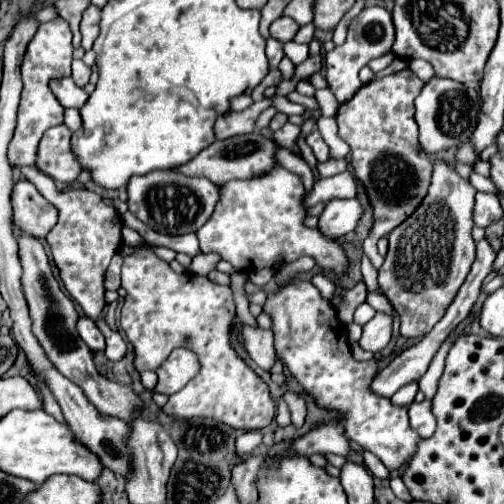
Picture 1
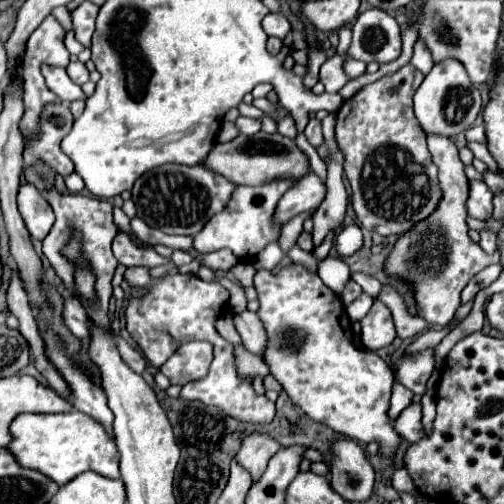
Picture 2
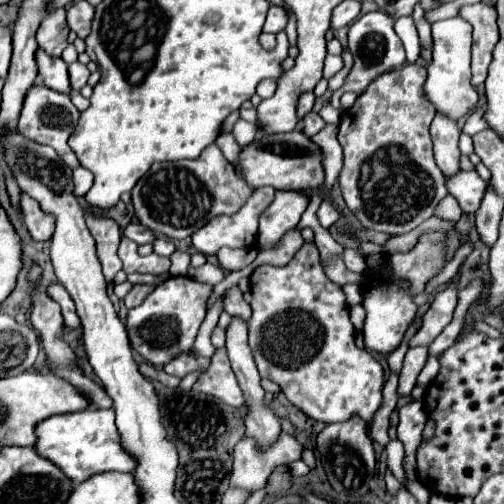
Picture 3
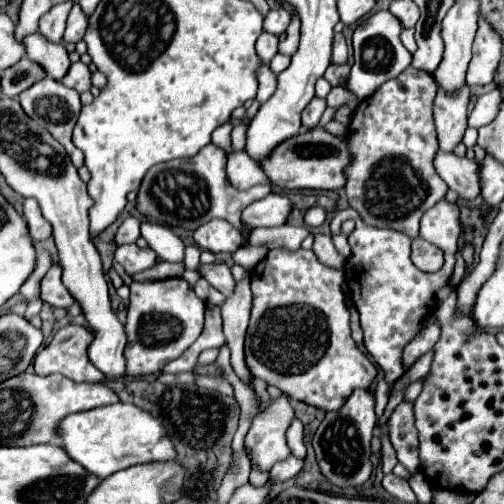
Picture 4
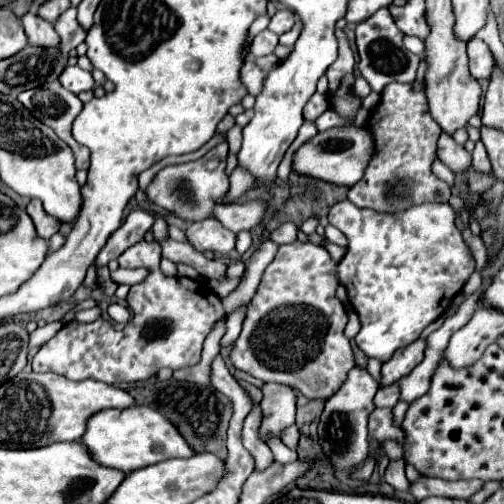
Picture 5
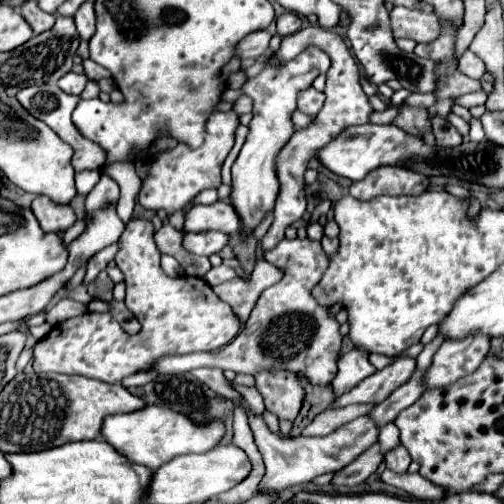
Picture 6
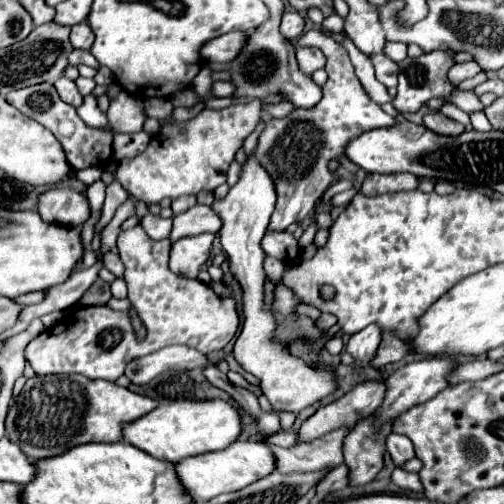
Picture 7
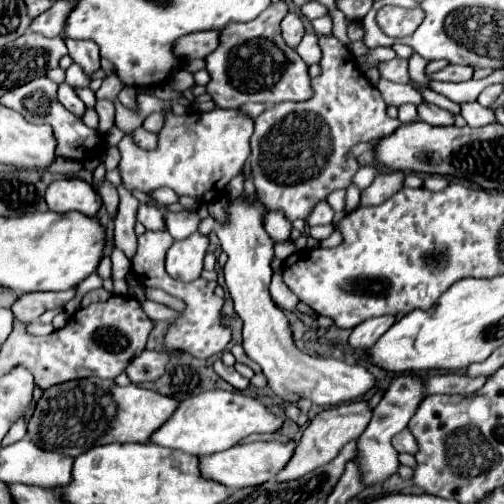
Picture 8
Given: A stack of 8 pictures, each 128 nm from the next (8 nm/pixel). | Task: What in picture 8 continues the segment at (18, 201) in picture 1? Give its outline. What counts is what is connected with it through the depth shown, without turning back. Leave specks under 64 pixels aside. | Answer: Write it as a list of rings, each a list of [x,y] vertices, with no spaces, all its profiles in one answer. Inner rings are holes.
[[[64,178],[64,180],[52,182],[46,192],[46,202],[54,212],[78,210],[92,218],[102,206],[102,200],[92,188],[92,184],[80,178]]]

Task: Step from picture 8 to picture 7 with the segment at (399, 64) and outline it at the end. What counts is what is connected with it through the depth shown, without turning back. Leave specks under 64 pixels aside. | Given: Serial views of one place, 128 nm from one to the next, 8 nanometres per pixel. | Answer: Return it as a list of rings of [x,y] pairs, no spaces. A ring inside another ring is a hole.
[[[376,54],[370,56],[374,68],[376,68],[376,78],[384,84],[384,86],[396,86],[396,76],[398,76],[398,64],[392,62],[390,58],[386,58],[384,54]]]

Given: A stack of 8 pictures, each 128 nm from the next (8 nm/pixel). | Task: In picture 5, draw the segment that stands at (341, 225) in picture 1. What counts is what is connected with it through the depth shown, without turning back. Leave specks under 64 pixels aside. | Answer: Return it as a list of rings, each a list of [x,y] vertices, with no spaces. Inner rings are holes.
[[[292,242],[278,248],[276,258],[266,268],[262,282],[248,304],[248,314],[244,320],[242,334],[234,342],[230,352],[230,362],[234,368],[248,372],[262,382],[288,384],[300,390],[308,398],[328,398],[340,384],[348,370],[356,366],[350,340],[344,336],[344,326],[348,322],[346,310],[336,298],[336,262],[330,258],[324,246],[312,242]]]

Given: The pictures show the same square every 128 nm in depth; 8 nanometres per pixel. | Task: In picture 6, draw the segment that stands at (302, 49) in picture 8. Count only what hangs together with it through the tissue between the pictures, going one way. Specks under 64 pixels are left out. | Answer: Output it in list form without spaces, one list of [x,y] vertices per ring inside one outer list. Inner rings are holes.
[[[306,48],[302,54],[298,54],[294,60],[286,62],[282,68],[264,68],[258,76],[248,78],[242,84],[242,92],[254,100],[254,118],[250,124],[248,138],[240,150],[240,156],[236,158],[232,166],[232,206],[240,216],[242,222],[242,238],[246,240],[250,234],[254,234],[256,226],[266,218],[266,214],[274,208],[274,202],[278,198],[278,176],[274,170],[276,152],[288,142],[288,136],[294,132],[294,124],[290,122],[292,110],[296,110],[298,92],[308,88],[312,80],[318,74],[324,74],[330,68],[328,54],[320,48]]]

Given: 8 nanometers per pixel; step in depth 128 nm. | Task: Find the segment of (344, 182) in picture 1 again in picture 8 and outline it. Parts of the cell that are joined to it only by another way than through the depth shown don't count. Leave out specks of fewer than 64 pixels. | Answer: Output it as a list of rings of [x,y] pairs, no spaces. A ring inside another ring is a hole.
[[[166,212],[164,222],[166,222],[172,238],[180,240],[180,238],[188,238],[190,234],[194,234],[200,220],[198,220],[196,212],[190,212],[190,214],[186,214],[186,212]]]

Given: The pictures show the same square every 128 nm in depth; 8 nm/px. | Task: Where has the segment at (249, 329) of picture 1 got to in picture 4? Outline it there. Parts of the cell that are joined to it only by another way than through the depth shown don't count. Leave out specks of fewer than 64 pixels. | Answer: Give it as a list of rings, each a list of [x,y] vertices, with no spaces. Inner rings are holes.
[[[224,262],[200,264],[200,274],[202,274],[202,278],[206,278],[224,296],[230,296],[232,294],[232,288],[236,286],[236,280],[232,278],[230,268]]]

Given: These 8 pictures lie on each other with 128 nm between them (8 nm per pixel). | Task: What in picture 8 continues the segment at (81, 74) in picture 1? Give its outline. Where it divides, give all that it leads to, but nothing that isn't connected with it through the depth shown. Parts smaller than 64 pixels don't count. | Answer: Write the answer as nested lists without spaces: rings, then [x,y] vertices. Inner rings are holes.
[[[66,82],[60,84],[60,88],[58,88],[58,100],[60,100],[60,104],[62,104],[68,112],[72,112],[74,116],[78,116],[78,118],[84,116],[84,110],[86,110],[84,102],[76,96],[76,92],[72,90],[72,86],[68,86]]]

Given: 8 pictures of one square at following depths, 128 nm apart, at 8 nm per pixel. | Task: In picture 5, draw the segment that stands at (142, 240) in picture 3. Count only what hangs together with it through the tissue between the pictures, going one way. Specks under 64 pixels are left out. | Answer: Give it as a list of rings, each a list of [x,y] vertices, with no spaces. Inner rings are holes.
[[[146,210],[130,212],[126,222],[108,238],[106,246],[100,250],[100,254],[96,258],[96,268],[106,266],[110,260],[118,258],[124,250],[128,250],[130,246],[140,242],[144,238],[144,234],[152,228],[154,220],[156,220],[156,216]]]

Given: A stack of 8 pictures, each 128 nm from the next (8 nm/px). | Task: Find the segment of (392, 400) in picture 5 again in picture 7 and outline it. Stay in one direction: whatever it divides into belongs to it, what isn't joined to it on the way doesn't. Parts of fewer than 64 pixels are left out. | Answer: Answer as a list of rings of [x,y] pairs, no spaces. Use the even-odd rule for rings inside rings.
[[[280,430],[272,436],[268,436],[270,444],[276,444],[276,446],[282,446],[282,448],[290,448],[296,444],[296,434],[294,432],[288,432],[288,430]]]

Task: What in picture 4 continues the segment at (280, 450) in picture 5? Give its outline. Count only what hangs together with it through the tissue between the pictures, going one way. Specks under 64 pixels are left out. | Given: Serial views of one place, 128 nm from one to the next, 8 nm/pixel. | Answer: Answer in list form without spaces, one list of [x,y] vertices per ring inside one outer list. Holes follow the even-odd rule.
[[[288,456],[286,460],[276,462],[276,464],[272,466],[272,470],[270,470],[270,478],[274,478],[276,484],[278,484],[278,482],[284,482],[284,480],[294,478],[300,470],[302,470],[302,460],[296,458],[296,456]]]

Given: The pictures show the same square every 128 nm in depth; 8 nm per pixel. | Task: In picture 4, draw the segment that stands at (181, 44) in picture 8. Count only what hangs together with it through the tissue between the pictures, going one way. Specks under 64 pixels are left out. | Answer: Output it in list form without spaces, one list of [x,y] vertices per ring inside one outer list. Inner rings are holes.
[[[262,32],[256,40],[256,52],[258,52],[260,60],[268,64],[272,60],[272,56],[278,52],[278,38],[274,34]]]

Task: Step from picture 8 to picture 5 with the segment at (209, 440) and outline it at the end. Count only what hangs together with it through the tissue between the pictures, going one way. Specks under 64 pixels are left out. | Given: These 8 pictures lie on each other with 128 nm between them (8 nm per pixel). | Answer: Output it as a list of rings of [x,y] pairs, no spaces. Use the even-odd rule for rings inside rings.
[[[132,406],[124,410],[102,410],[88,422],[82,442],[88,446],[92,456],[110,468],[134,472],[168,458],[190,458],[196,450],[184,440],[178,428],[166,420],[160,412],[148,406]]]

